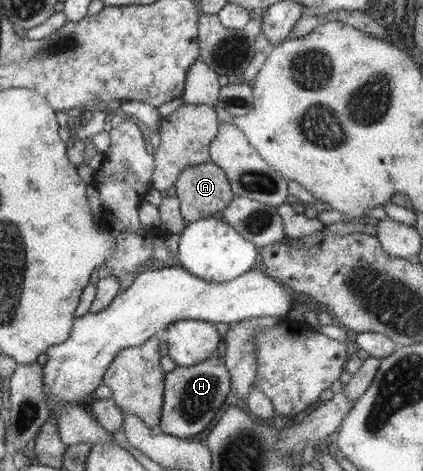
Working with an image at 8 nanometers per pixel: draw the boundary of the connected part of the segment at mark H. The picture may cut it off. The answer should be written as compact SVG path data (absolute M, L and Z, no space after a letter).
M214 353L209 359L196 365L175 367L165 373L159 426L161 434L177 439L192 439L199 434L215 416L225 396L230 391L230 378L224 363Z

